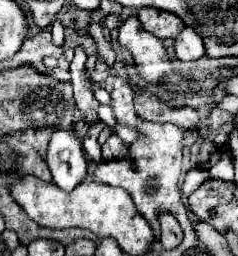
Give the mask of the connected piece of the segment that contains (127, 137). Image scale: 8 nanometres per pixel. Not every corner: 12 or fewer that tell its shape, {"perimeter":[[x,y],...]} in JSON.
{"perimeter":[[118,124],[114,132],[126,146],[140,140],[136,128]]}

